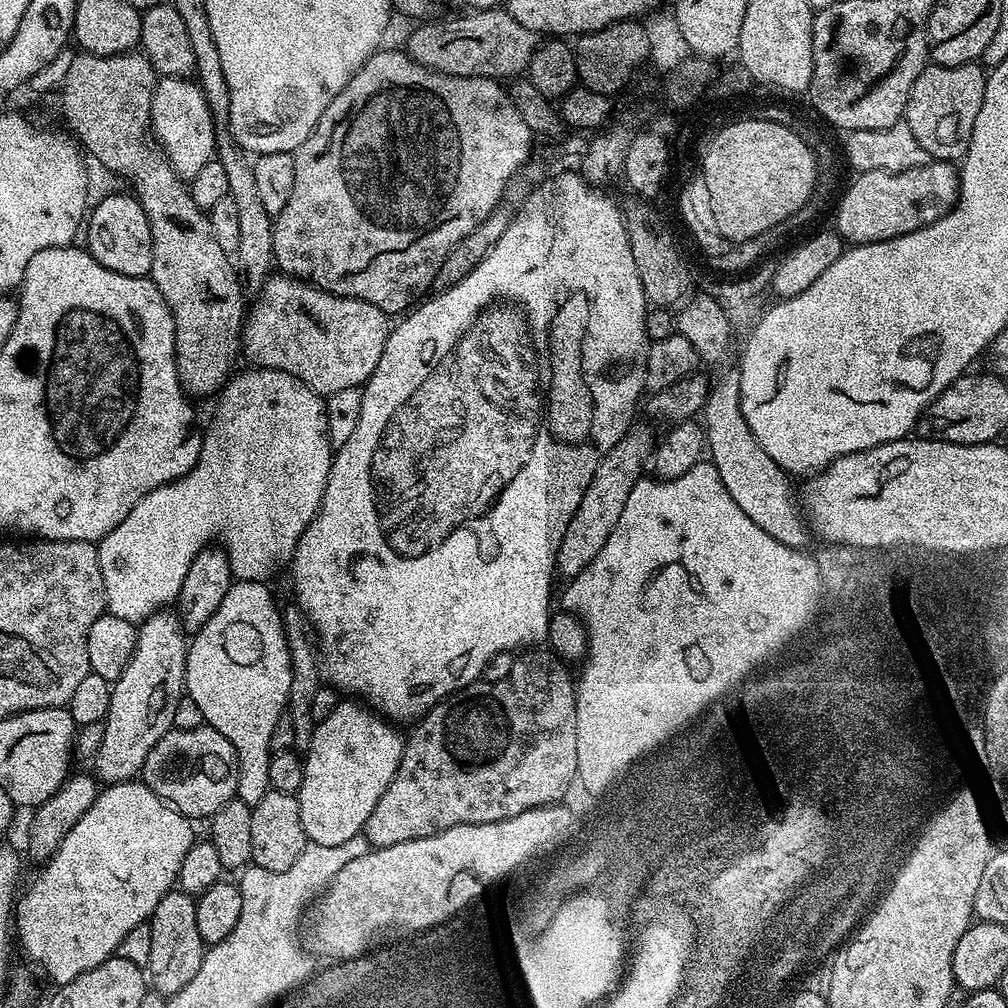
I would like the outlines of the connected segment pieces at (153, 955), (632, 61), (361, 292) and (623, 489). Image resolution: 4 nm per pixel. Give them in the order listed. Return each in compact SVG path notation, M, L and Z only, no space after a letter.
M179 890L166 892L162 902L158 902L153 910L150 923L150 962L146 966L146 972L150 977L151 987L167 998L182 990L182 986L186 986L186 982L190 982L190 978L198 974L198 966L202 966L206 945L198 934L196 900Z
M639 19L619 20L597 32L585 32L575 41L576 75L583 87L594 92L613 94L637 75L647 48L647 30Z
M384 51L373 52L371 58L334 98L334 102L326 106L310 138L306 138L306 142L296 149L294 190L290 190L290 202L282 206L272 226L272 259L275 267L285 276L311 282L324 292L335 292L338 296L352 296L355 300L370 302L389 314L404 314L432 288L438 266L446 262L446 254L450 254L450 250L454 250L454 246L458 246L458 242L462 242L462 238L466 238L474 226L478 226L494 209L500 207L506 186L529 163L534 133L526 126L526 122L522 122L518 110L512 104L511 95L500 85L503 83L499 79L491 76L447 76L433 72L431 68L423 68L407 51Z
M633 427L620 440L620 445L616 447L607 458L600 464L599 470L594 474L594 478L590 482L590 486L586 490L586 494L582 498L582 502L578 506L576 516L573 518L568 533L564 536L564 542L560 547L560 555L558 557L558 572L562 577L569 576L575 578L580 575L584 569L590 566L590 562L594 562L594 558L606 546L612 531L619 524L622 518L622 512L626 507L626 500L630 498L630 490L634 490L636 483L642 479L640 472L644 468L644 455L651 453L654 448L654 440L652 444L652 432L648 428Z

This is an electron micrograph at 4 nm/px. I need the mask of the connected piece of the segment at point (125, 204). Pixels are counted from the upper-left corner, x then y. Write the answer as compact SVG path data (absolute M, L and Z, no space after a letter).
M127 195L108 196L91 205L86 216L86 250L99 264L106 266L106 270L127 276L147 277L152 271L150 222L135 195Z

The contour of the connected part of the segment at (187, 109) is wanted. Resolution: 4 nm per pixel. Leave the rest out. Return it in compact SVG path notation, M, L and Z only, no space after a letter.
M162 76L157 79L156 88L152 92L150 132L156 143L164 149L164 157L173 171L185 182L191 182L194 174L198 174L198 170L202 170L202 166L206 166L206 162L210 162L215 157L216 139L210 118L210 106L206 106L206 98L195 79L182 76Z

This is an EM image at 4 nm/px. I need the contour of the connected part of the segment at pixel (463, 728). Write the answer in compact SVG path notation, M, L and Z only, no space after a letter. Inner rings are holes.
M528 650L516 656L510 674L502 682L477 682L451 698L441 700L415 725L417 736L404 746L402 762L386 794L366 818L365 840L372 848L394 846L414 838L426 838L459 824L493 824L535 808L547 808L560 800L580 771L580 717L575 703L548 704L556 692L573 691L569 665L551 651ZM537 696L544 704L532 704Z

